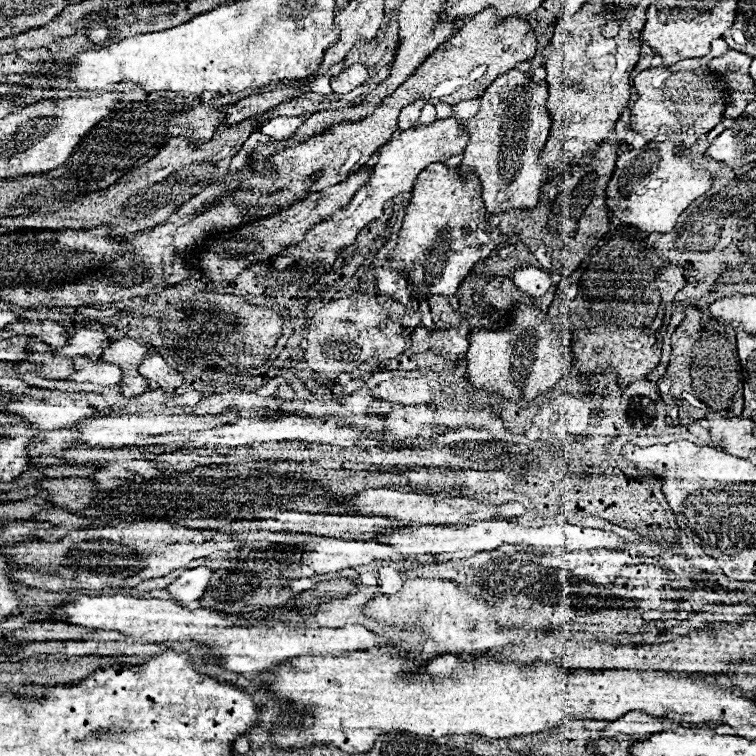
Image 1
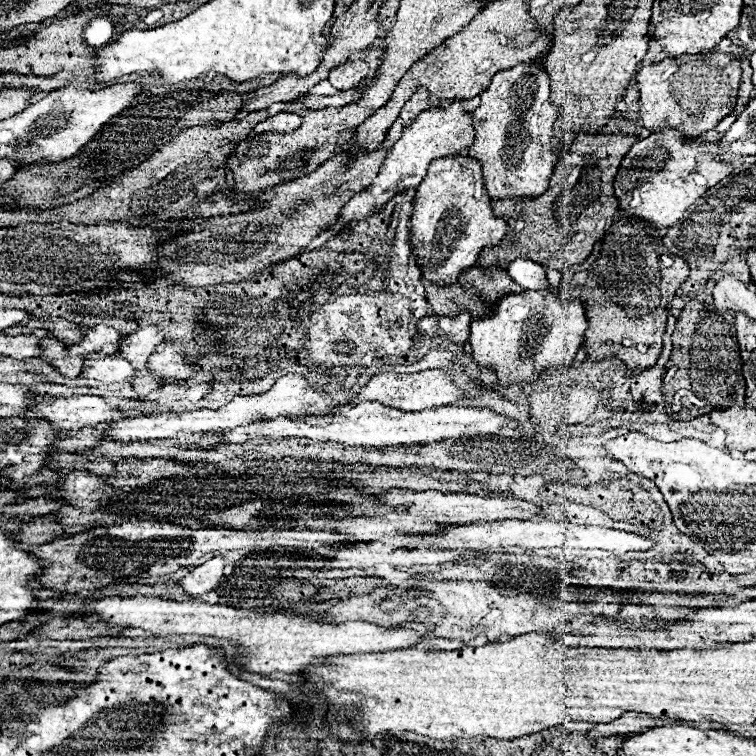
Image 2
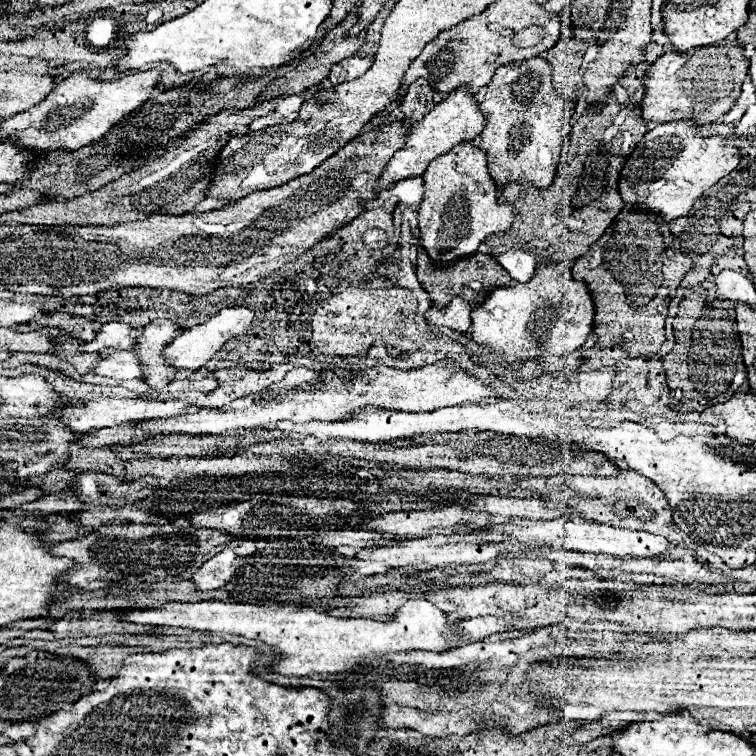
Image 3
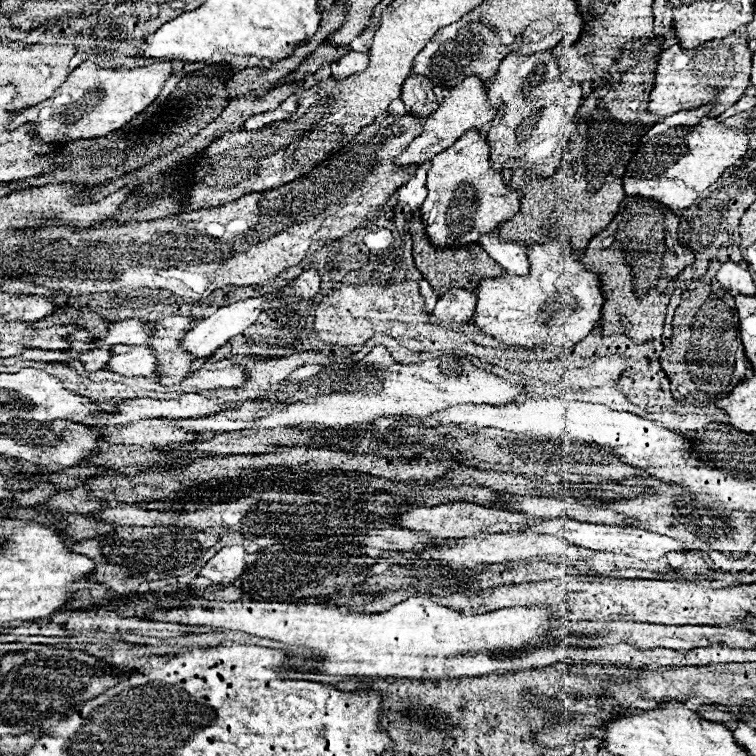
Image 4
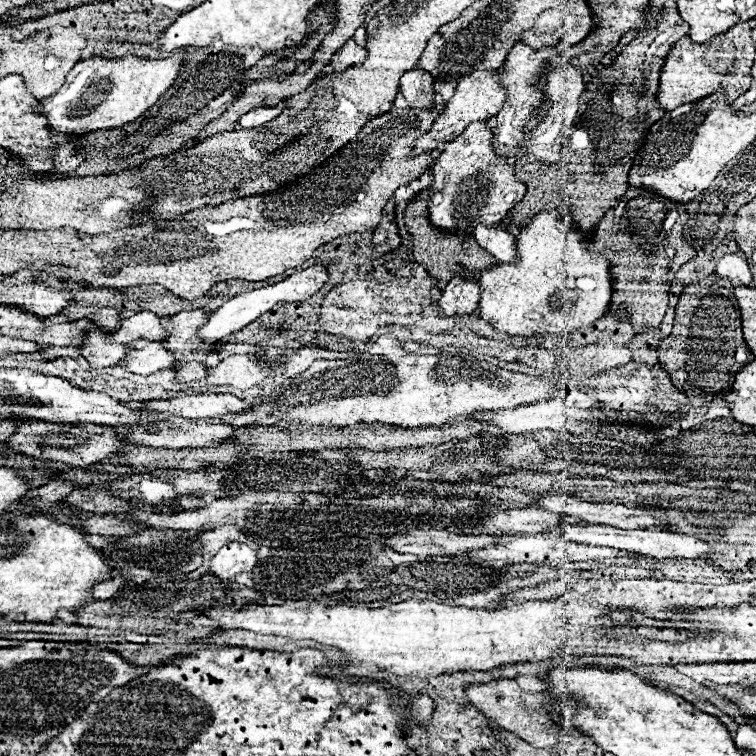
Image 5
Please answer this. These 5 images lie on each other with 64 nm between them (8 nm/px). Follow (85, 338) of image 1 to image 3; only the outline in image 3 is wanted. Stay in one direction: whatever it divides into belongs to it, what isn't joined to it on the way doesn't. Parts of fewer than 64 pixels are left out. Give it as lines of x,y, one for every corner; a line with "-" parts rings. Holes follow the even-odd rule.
124,322
104,324
92,342
80,346
80,352
102,352
106,348
130,350
138,342
138,328
132,328

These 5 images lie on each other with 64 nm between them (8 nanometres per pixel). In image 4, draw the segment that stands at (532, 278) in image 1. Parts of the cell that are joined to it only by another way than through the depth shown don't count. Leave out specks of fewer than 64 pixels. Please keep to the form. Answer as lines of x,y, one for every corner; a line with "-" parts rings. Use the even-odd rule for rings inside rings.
486,232
480,234
478,244
506,270
512,274
526,274
528,272
528,260
524,254
524,248
514,242
504,242
498,238
498,232

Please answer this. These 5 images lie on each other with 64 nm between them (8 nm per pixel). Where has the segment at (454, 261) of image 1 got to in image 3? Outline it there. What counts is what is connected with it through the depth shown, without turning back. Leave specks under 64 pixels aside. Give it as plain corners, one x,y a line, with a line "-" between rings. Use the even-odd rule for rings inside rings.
460,142
448,154
434,158
424,172
424,200
418,210
418,230
422,246
434,262
448,264
456,258
470,256
486,238
504,232
514,222
514,206
498,204
500,188
488,174
486,152
474,142

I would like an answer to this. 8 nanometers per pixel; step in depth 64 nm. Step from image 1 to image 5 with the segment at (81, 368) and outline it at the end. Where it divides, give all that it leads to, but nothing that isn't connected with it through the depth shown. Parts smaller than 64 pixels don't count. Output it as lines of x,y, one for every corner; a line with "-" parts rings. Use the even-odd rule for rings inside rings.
140,340
134,342
134,350
118,364
134,374
152,374
158,370
174,368
176,358
174,352
164,346
164,342
150,342
150,340

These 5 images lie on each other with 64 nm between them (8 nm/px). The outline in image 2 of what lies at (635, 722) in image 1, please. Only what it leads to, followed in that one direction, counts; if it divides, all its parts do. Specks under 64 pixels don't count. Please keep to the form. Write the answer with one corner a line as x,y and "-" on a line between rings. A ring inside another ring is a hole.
624,712
620,718
614,718
608,724
596,724
594,730
588,732
588,736
606,738
606,736
616,736
616,734
636,734
652,726
662,726
662,720
642,714
642,712

